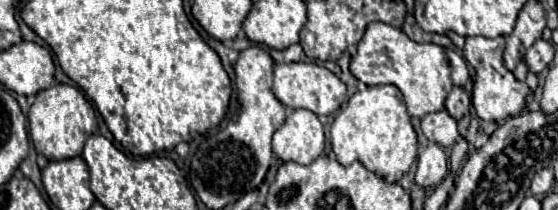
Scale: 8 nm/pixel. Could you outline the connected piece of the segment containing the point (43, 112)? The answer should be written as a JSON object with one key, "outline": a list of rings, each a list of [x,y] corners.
{"outline":[[[54,85],[36,95],[36,101],[28,111],[29,135],[32,137],[36,153],[44,155],[48,161],[72,159],[82,153],[82,147],[90,135],[98,131],[96,115],[84,93],[72,85]]]}

